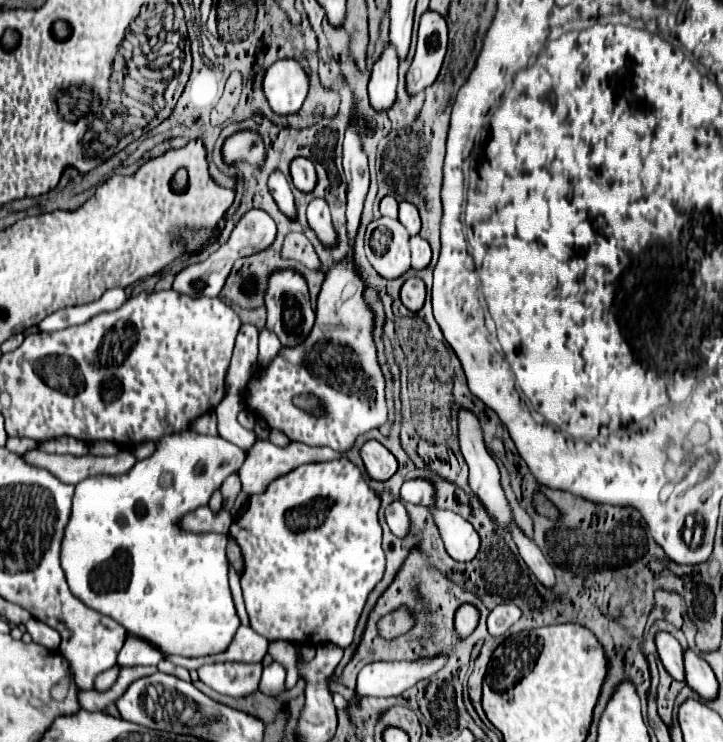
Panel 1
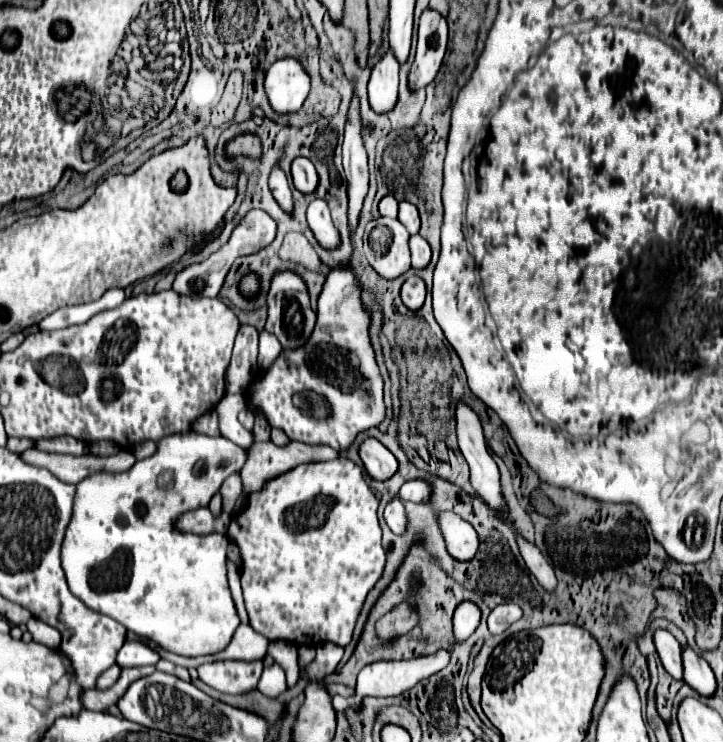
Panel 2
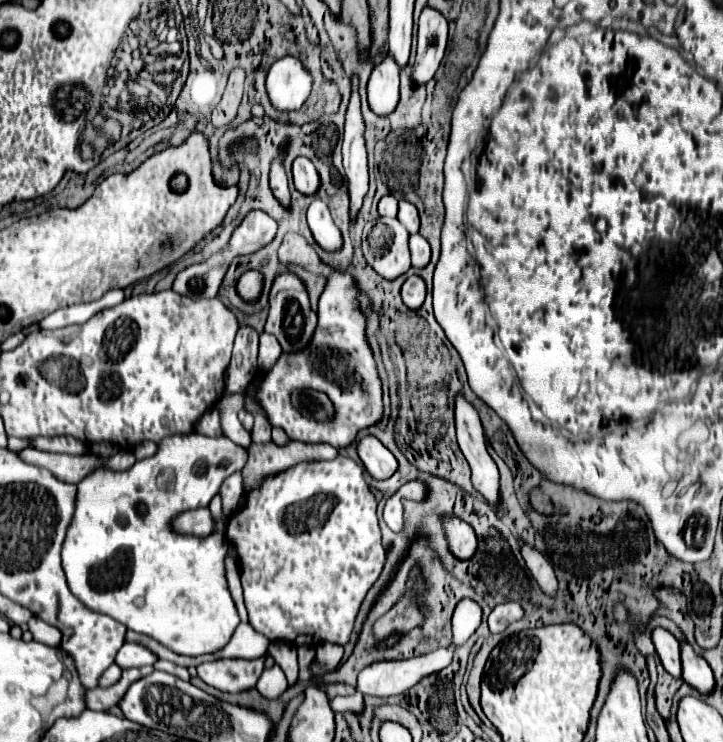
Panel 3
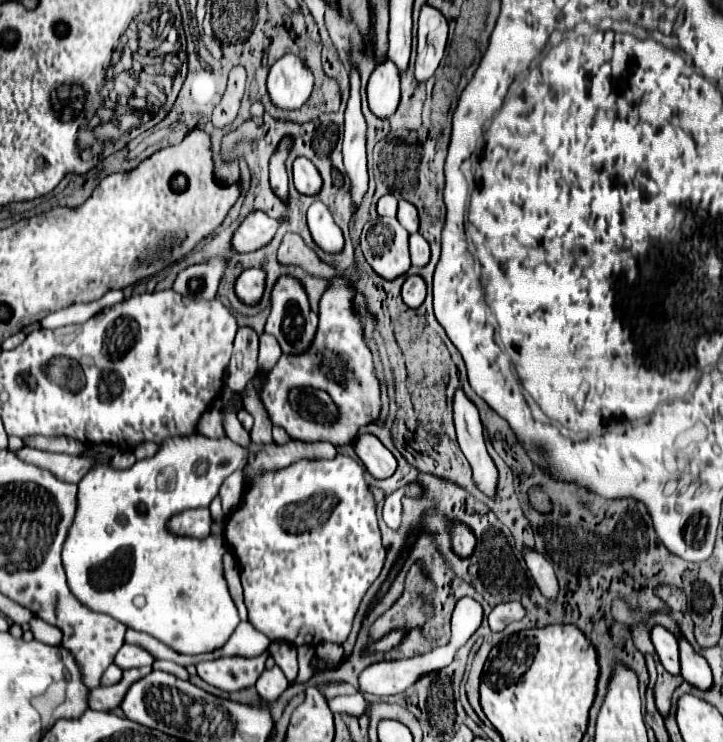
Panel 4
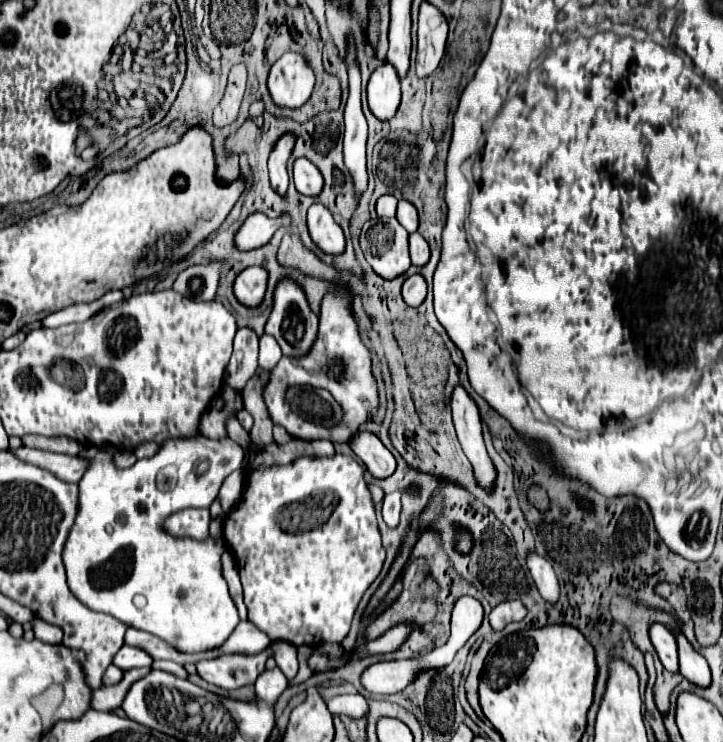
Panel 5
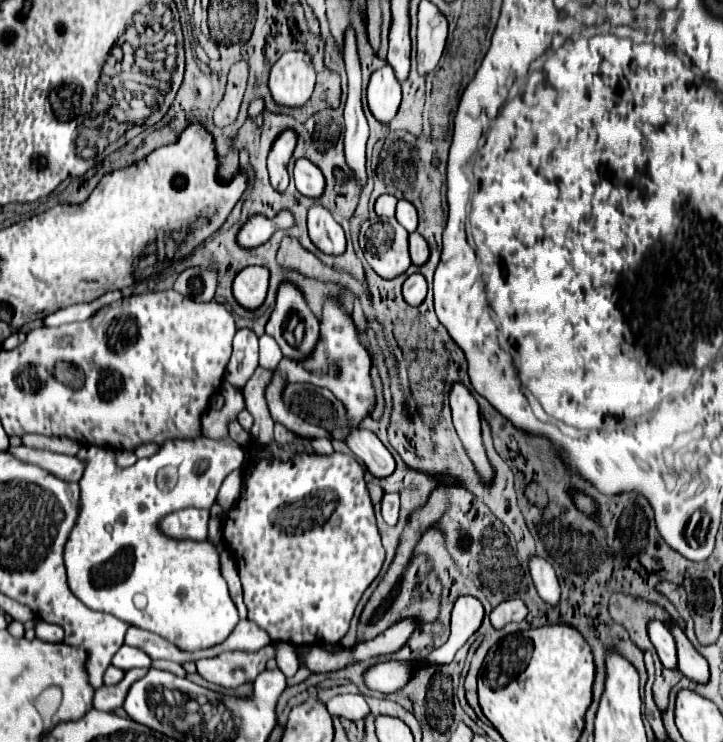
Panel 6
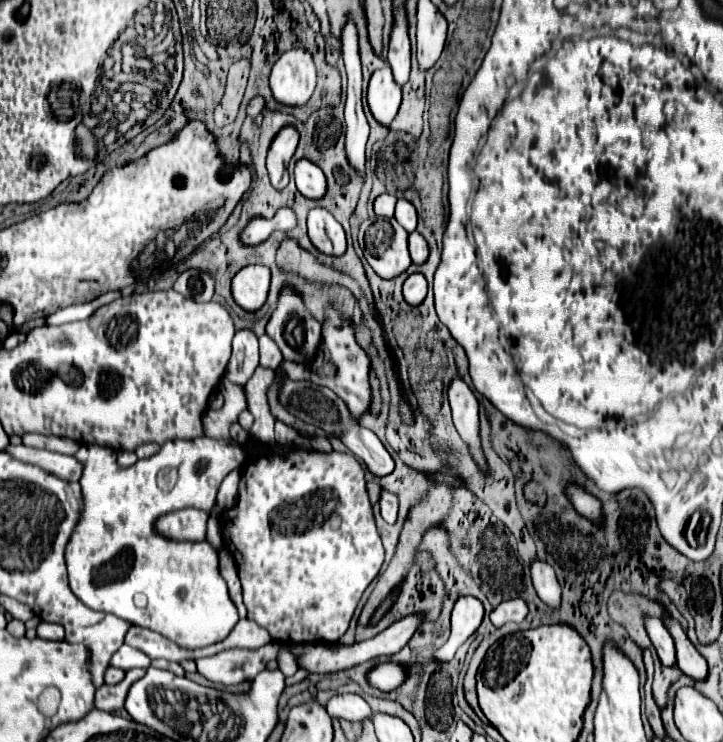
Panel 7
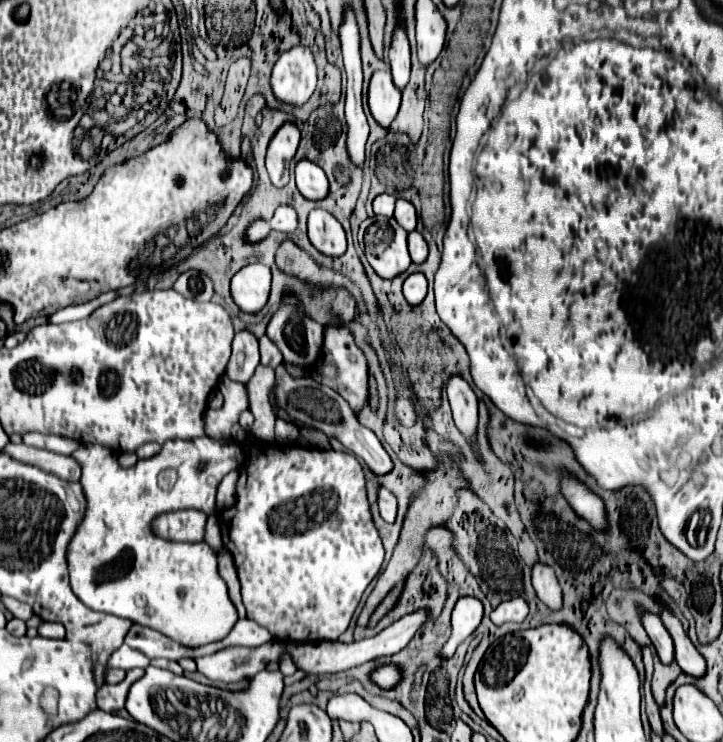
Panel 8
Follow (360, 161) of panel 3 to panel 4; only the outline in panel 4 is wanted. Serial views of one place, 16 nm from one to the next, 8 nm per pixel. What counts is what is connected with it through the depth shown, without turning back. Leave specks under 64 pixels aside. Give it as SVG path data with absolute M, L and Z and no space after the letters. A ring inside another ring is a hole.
M356 68L350 70L350 98L344 118L346 118L342 150L344 166L352 180L354 204L360 206L360 200L368 190L368 172L366 172L366 120L360 110L360 74Z

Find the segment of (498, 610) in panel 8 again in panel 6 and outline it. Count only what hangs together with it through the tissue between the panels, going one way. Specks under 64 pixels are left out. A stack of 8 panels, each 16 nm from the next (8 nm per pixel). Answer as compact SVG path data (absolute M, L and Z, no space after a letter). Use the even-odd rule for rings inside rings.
M508 600L498 604L492 612L490 612L490 622L494 628L502 628L508 622L522 622L528 614L528 608L522 600Z

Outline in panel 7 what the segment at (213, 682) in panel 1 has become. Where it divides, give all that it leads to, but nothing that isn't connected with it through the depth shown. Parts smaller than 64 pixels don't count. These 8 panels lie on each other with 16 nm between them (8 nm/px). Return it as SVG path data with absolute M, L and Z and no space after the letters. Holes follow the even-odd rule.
M268 642L258 650L230 648L214 656L198 658L198 672L212 682L222 682L226 686L252 680L258 672L266 668L270 660L276 660L280 652L280 642Z

